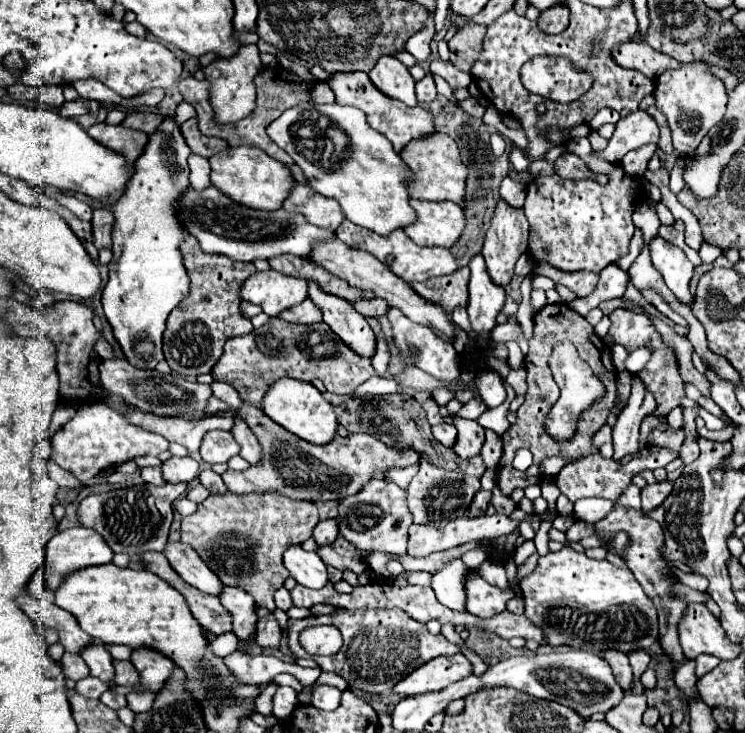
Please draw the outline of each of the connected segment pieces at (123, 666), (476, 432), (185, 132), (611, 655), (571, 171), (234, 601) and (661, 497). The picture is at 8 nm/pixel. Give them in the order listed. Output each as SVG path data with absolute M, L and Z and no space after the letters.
M113 661L113 667L115 667L115 683L117 685L129 687L129 689L139 685L139 677L137 677L137 671L133 669L131 661Z
M453 417L453 421L455 421L459 435L451 449L457 453L457 457L471 459L471 457L479 455L483 443L485 443L485 429L477 421L471 421L471 419Z
M189 119L185 121L181 127L181 135L185 139L185 143L189 145L189 149L195 153L195 155L201 155L205 159L213 157L215 153L227 149L229 145L223 141L223 139L215 139L215 137L205 137L199 129L197 129L197 119Z
M605 649L601 653L601 657L605 657L605 661L611 665L617 681L621 681L621 685L625 685L625 691L629 691L633 675L631 675L631 665L629 665L627 655L617 651L617 649Z
M563 153L553 165L555 165L555 173L557 173L559 177L563 177L563 179L595 177L595 175L587 169L587 165L585 165L579 157L575 157L575 155L571 155L571 153Z
M223 587L219 601L233 615L233 633L243 641L249 637L255 637L257 615L255 615L253 597L249 597L249 593L245 593L243 589Z
M661 481L661 483L653 483L653 485L647 485L643 491L641 491L641 499L643 499L643 511L649 513L653 509L657 509L665 499L667 495L673 491L673 485L669 481Z

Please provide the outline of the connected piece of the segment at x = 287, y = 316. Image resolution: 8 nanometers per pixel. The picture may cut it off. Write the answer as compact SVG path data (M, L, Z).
M305 299L301 305L297 305L293 309L287 309L279 317L289 321L289 323L301 323L301 325L313 325L313 323L323 321L321 311L317 309L317 305L311 299Z

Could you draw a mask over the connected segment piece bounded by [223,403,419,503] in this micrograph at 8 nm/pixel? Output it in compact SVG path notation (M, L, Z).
M243 403L233 411L235 417L241 417L263 447L263 463L253 465L243 473L227 471L223 481L231 493L269 493L277 491L285 497L305 499L305 501L341 501L345 495L357 493L365 481L383 479L383 471L387 467L407 467L419 461L413 451L397 451L381 445L375 437L367 433L355 433L349 437L339 437L329 445L309 445L299 437L291 435L287 429L271 421L259 407L251 403Z

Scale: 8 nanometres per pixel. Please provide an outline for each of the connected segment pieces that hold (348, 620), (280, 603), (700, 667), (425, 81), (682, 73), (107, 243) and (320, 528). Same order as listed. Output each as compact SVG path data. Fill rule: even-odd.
M361 609L361 611L337 611L333 615L309 615L305 619L299 619L291 623L289 627L289 649L293 655L299 657L311 657L317 661L321 671L333 671L339 677L343 677L349 687L361 689L367 693L377 695L389 695L393 685L401 681L405 675L409 675L413 669L421 667L423 663L441 657L441 655L455 655L461 649L453 643L449 643L443 635L431 635L427 627L415 619L411 619L401 609ZM315 625L333 625L343 635L343 647L333 657L311 657L301 645L299 645L299 633L307 627Z
M283 587L283 589L279 589L277 593L275 593L275 603L277 603L277 607L279 609L283 609L283 611L287 611L287 609L291 609L293 607L293 601L291 601L291 595L289 595L289 591Z
M697 657L695 659L695 675L697 675L697 679L701 679L705 673L715 669L717 665L719 665L717 657Z
M425 75L421 81L417 81L415 93L417 93L417 101L419 101L421 105L423 105L423 103L431 103L431 101L437 97L433 77L431 77L431 75Z
M703 61L693 65L681 65L681 69L667 71L655 81L657 107L667 117L667 123L673 133L673 147L677 153L689 153L697 149L697 145L707 135L707 131L713 125L717 125L725 115L727 91L723 83L707 71L707 67L709 65L705 65Z
M95 209L93 219L93 243L97 249L111 247L111 231L113 231L113 213L109 209Z
M325 519L325 521L319 521L317 527L313 529L313 539L315 543L321 547L321 545L329 545L337 539L339 535L339 527L337 527L337 521L335 519Z

